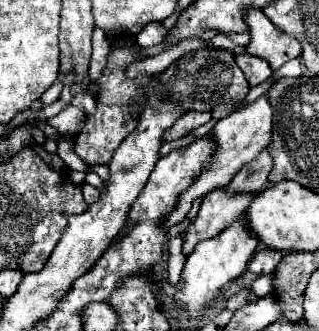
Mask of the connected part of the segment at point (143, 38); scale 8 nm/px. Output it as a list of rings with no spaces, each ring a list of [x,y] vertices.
[[[149,23],[145,29],[141,29],[141,33],[137,35],[137,43],[141,47],[153,47],[153,45],[159,45],[165,37],[167,29],[161,25],[161,23]]]

